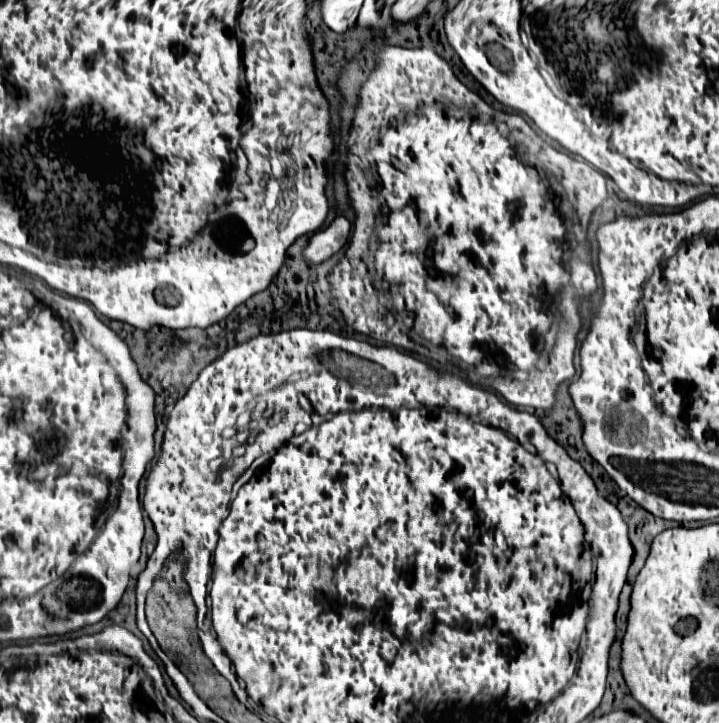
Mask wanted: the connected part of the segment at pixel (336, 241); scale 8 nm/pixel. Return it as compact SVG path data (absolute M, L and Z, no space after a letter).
M336 218L328 228L318 230L310 236L308 244L302 250L302 258L308 264L320 264L336 254L350 236L350 220Z

